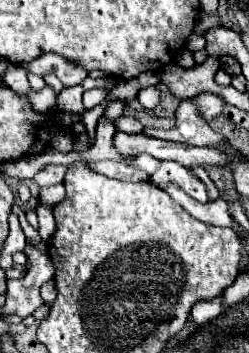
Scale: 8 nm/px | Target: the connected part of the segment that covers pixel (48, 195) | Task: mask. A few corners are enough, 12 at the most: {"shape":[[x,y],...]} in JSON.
{"shape":[[64,185],[42,187],[40,201],[58,205],[64,199]]}

